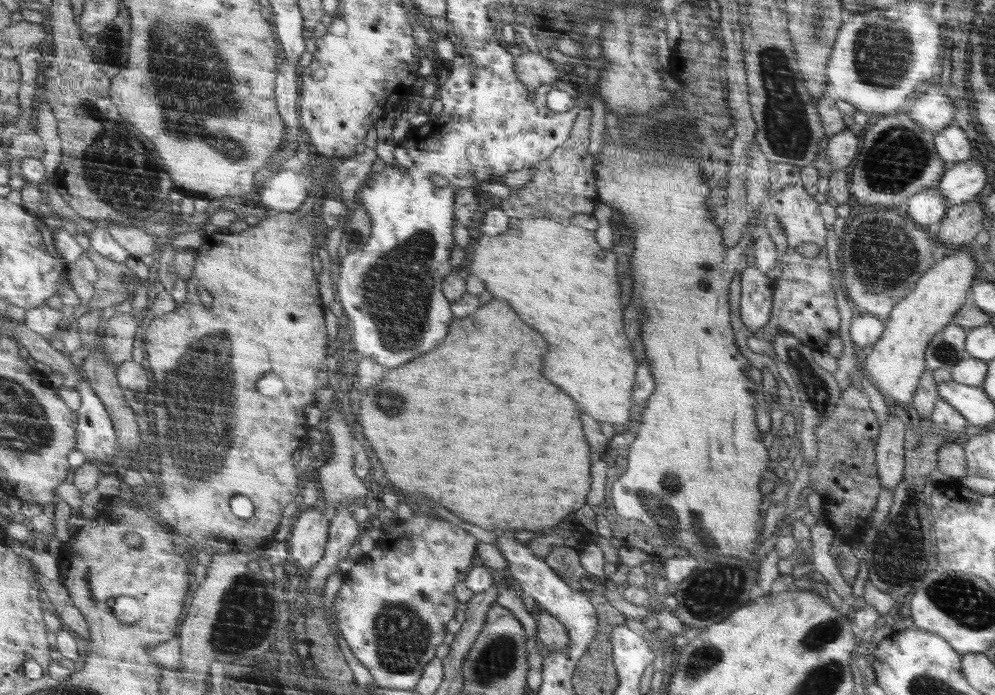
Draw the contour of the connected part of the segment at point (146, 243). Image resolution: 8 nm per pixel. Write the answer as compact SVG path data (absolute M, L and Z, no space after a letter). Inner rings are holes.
M110 222L105 224L113 237L121 242L135 258L152 255L156 246L156 236L150 235L145 227L127 227L125 224Z

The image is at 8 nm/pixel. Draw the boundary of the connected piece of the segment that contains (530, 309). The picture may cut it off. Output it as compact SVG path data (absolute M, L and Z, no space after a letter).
M545 218L510 219L510 228L504 234L482 235L473 240L468 248L472 260L467 261L460 272L465 276L482 278L486 290L494 298L510 302L512 308L520 312L522 320L528 320L532 328L544 332L544 340L548 340L550 344L550 354L544 356L544 376L548 376L552 384L560 384L560 388L564 388L564 392L568 392L568 396L572 396L580 404L596 404L592 410L596 412L598 419L611 425L627 426L634 415L632 408L635 402L631 400L631 396L634 394L638 368L634 364L632 348L624 334L620 284L616 278L616 256L610 249L604 250L603 245L600 245L596 262L596 241L594 231L580 226L562 226L560 222Z

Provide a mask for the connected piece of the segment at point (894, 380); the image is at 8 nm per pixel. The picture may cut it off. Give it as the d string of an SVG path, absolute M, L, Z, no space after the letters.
M950 252L928 270L916 283L915 290L892 310L884 332L873 344L862 368L867 380L884 398L894 404L910 405L920 377L926 371L927 347L966 303L966 290L972 286L974 274L976 264L970 254Z

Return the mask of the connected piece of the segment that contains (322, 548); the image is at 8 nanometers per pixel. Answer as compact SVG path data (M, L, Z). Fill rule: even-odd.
M305 507L295 516L287 541L299 571L311 570L326 554L328 526L331 526L326 515L326 512Z

